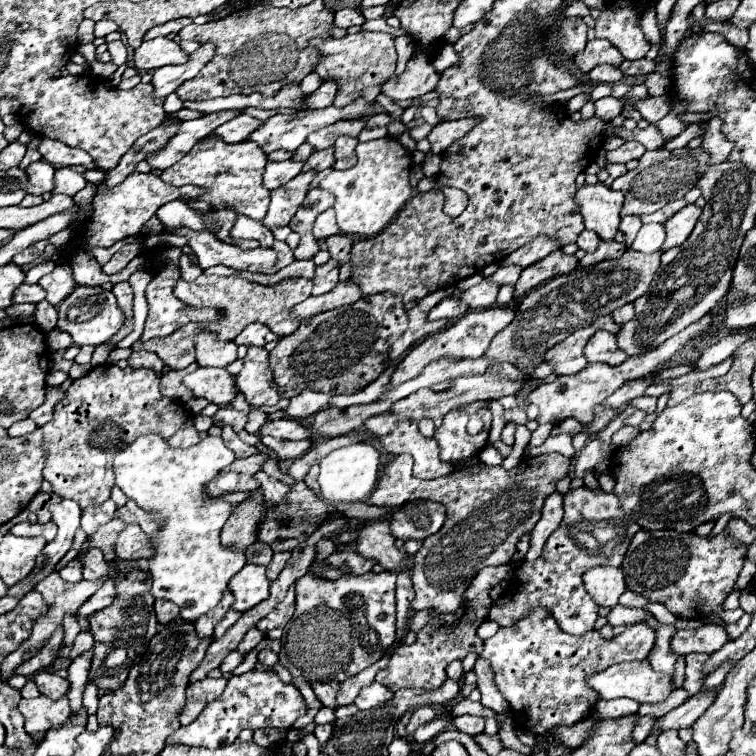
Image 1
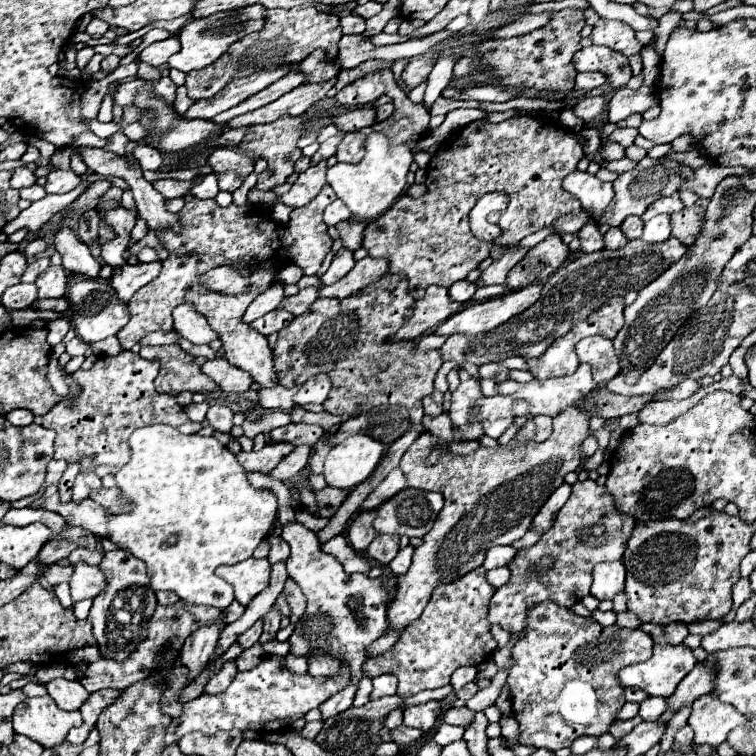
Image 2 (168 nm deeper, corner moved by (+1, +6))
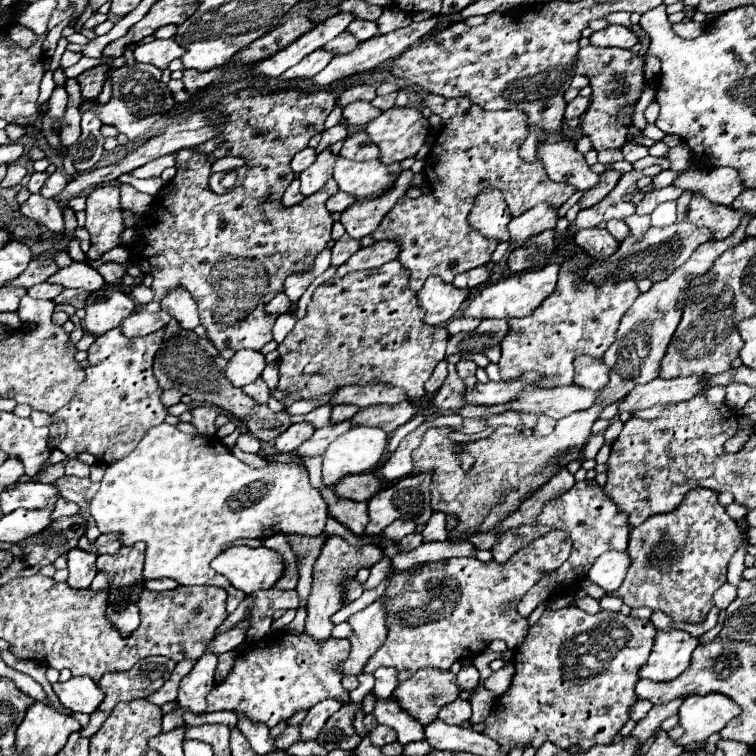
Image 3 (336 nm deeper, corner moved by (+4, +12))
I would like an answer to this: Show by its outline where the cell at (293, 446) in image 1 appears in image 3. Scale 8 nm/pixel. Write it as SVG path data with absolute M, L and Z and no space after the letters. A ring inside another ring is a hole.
M326 404L326 406L318 406L316 410L312 410L310 414L304 414L304 416L292 416L292 422L310 422L314 424L316 428L322 428L322 426L328 426L330 424L330 412L332 408Z

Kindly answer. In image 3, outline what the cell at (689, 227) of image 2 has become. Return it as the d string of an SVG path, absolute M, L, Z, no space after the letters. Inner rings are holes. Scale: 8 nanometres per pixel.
M694 194L688 208L688 220L696 226L706 226L714 230L716 240L724 240L736 232L744 218L744 212L734 210L730 206L714 204L706 200L702 194Z

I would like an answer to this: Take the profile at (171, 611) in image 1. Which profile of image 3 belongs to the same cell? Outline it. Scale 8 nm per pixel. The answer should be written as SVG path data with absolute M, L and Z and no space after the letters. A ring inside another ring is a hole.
M160 578L160 580L146 580L144 586L146 586L148 590L172 590L172 588L176 588L178 584L176 584L176 580Z

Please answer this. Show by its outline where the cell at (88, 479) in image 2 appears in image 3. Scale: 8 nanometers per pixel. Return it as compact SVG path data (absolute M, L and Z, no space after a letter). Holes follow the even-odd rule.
M72 458L72 460L66 462L64 472L66 472L66 476L88 477L88 474L90 474L90 468L88 468L84 462Z

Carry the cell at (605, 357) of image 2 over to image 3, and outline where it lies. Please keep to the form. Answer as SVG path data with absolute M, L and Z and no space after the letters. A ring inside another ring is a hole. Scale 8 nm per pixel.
M578 356L574 360L576 374L574 384L580 384L588 390L602 390L608 384L608 366L604 366L602 360L590 358L590 356Z

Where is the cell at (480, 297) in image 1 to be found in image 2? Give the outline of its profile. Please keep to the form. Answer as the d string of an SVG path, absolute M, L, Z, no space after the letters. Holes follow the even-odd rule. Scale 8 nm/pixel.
M515 246L515 248L507 248L507 252L499 258L499 260L493 260L489 264L489 268L485 268L481 272L481 278L477 280L477 284L481 286L489 286L489 284L505 284L507 282L507 274L509 270L527 254L527 250Z

